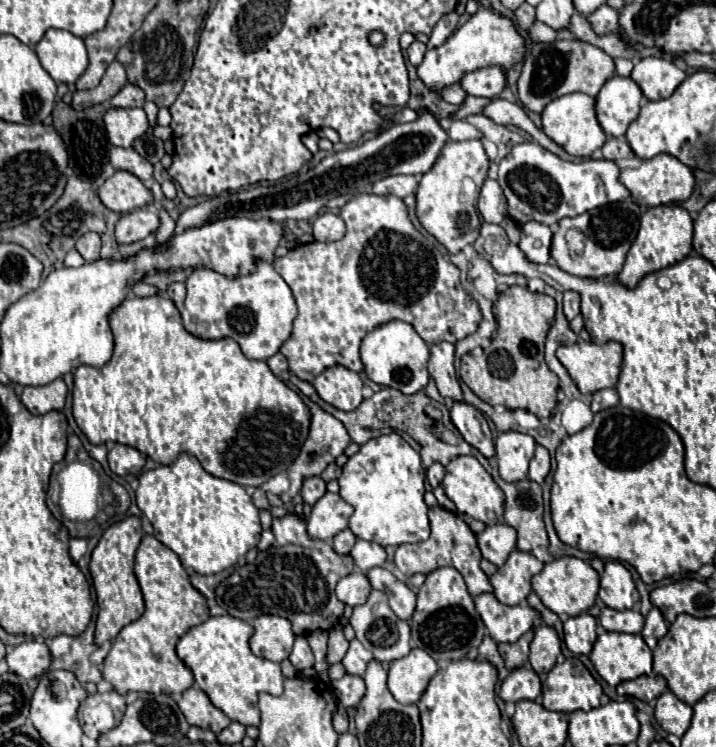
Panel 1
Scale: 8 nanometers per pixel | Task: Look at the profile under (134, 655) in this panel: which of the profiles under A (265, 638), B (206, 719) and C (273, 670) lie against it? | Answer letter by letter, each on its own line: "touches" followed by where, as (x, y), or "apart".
A: apart
B: touches (185, 690)
C: touches (177, 654)

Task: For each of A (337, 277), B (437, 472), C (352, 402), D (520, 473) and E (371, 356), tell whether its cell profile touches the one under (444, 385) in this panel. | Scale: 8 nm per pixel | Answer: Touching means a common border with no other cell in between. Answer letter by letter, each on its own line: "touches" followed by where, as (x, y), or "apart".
A: touches (442, 341)
B: apart
C: apart
D: apart
E: touches (427, 364)

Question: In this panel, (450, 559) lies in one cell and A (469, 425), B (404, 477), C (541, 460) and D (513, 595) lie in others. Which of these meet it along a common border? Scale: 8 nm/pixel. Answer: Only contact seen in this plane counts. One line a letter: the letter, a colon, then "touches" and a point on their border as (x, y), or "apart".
A: apart
B: touches (424, 539)
C: apart
D: touches (491, 584)

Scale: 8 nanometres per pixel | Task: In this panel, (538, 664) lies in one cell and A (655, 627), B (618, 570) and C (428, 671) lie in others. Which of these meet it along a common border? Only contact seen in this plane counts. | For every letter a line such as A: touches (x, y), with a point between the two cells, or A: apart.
A: apart
B: apart
C: apart

